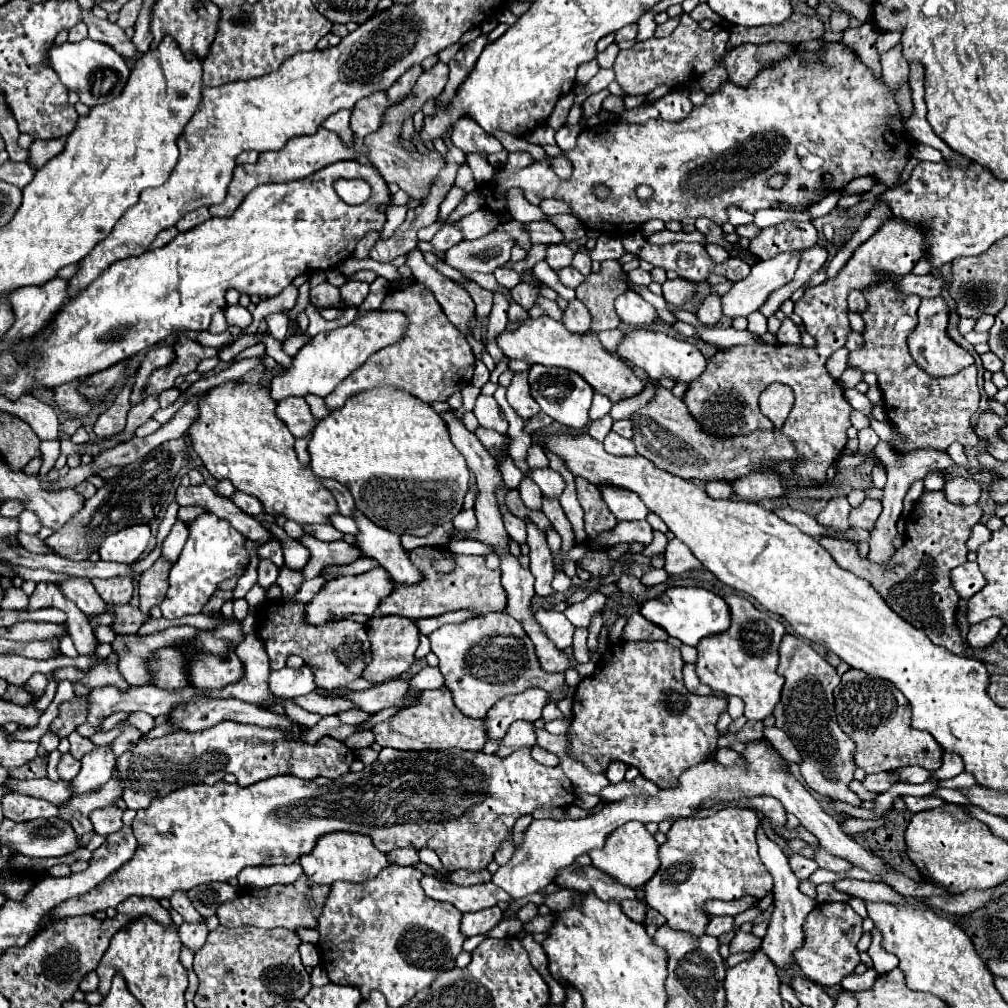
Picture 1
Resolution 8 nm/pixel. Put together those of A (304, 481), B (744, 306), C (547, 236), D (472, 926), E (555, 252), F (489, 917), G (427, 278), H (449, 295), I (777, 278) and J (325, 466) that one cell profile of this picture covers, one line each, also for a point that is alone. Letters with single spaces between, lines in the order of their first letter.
A
B I
C
D F
E
G H
J

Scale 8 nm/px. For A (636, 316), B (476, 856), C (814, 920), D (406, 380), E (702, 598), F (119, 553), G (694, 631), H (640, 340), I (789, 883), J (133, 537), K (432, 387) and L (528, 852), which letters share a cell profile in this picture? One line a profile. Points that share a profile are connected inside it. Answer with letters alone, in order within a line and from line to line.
A
B
C
D K
E G
F J
H
I
L

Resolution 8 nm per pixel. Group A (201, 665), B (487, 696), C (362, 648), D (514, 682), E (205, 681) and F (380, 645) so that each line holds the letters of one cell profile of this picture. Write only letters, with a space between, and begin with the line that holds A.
A E
B D
C
F

